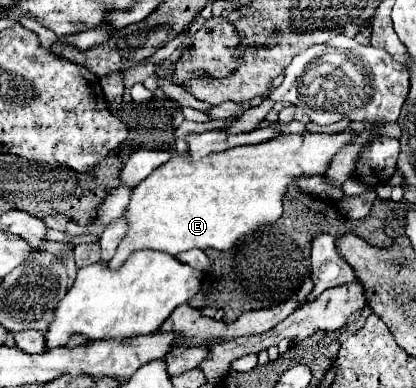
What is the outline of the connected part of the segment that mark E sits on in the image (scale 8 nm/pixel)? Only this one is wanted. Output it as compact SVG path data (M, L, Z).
M334 132L334 134L280 134L272 140L252 144L252 146L236 146L226 152L214 152L206 158L192 160L188 152L188 144L176 140L176 154L162 166L158 166L148 178L144 178L130 198L130 204L124 212L128 222L126 236L116 248L114 258L110 260L110 268L116 270L124 260L136 250L162 250L168 254L180 254L190 248L216 248L230 250L238 240L252 234L262 226L274 224L282 216L282 202L288 192L288 186L294 184L300 176L320 176L326 174L332 158L348 144L356 140L356 132Z

